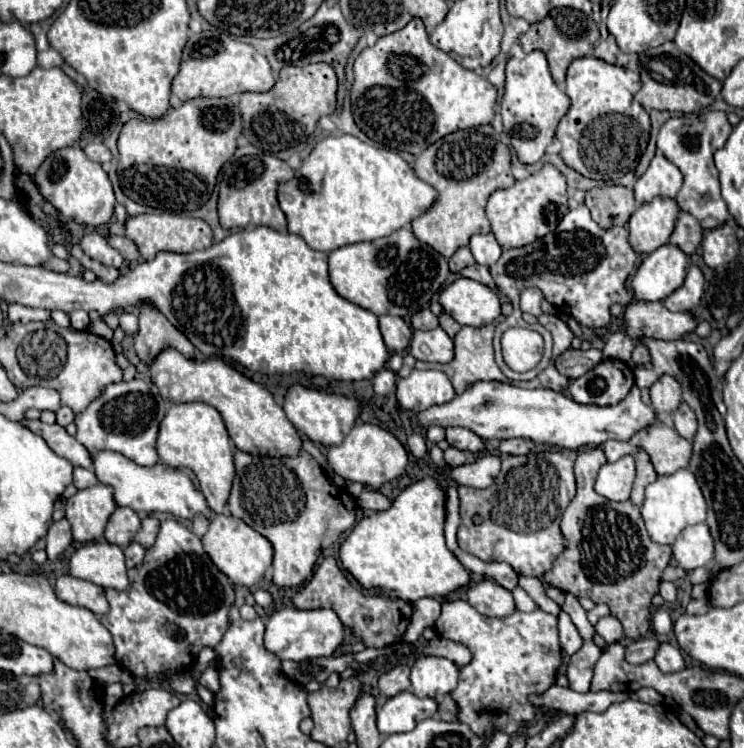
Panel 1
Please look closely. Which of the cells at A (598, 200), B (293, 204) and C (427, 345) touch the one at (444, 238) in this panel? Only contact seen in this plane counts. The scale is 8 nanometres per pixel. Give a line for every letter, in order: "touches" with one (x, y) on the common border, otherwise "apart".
A: apart
B: touches (425, 182)
C: apart

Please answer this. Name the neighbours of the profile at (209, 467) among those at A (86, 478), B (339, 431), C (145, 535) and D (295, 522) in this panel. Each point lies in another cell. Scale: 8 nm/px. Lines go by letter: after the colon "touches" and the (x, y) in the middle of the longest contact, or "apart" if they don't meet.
A: apart
B: apart
C: apart
D: touches (233, 479)

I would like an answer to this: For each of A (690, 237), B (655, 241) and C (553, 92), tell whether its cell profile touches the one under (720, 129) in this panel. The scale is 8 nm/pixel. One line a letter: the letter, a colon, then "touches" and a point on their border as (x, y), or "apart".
A: touches (694, 217)
B: touches (677, 204)
C: apart

